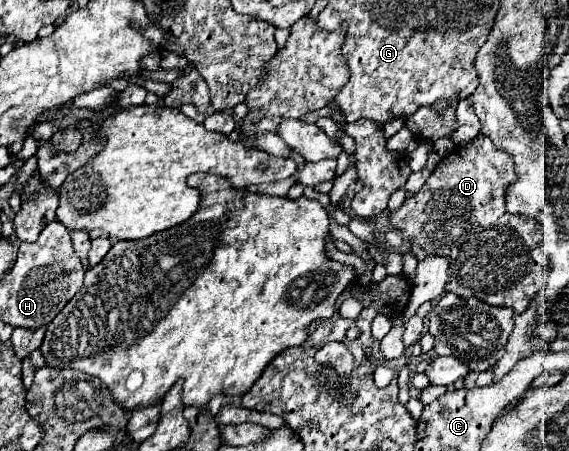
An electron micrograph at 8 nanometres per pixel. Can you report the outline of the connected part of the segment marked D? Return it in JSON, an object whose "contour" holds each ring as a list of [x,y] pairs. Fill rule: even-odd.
{"contour":[[[477,135],[467,145],[445,155],[425,185],[413,193],[413,197],[405,199],[399,209],[389,213],[389,223],[393,229],[401,231],[409,243],[419,245],[429,255],[443,255],[449,261],[447,291],[459,297],[477,297],[495,307],[511,307],[515,313],[521,313],[545,285],[549,261],[545,261],[545,249],[541,249],[537,221],[505,211],[503,195],[509,181],[513,181],[513,161],[509,161],[509,153],[501,153],[487,137]]]}

